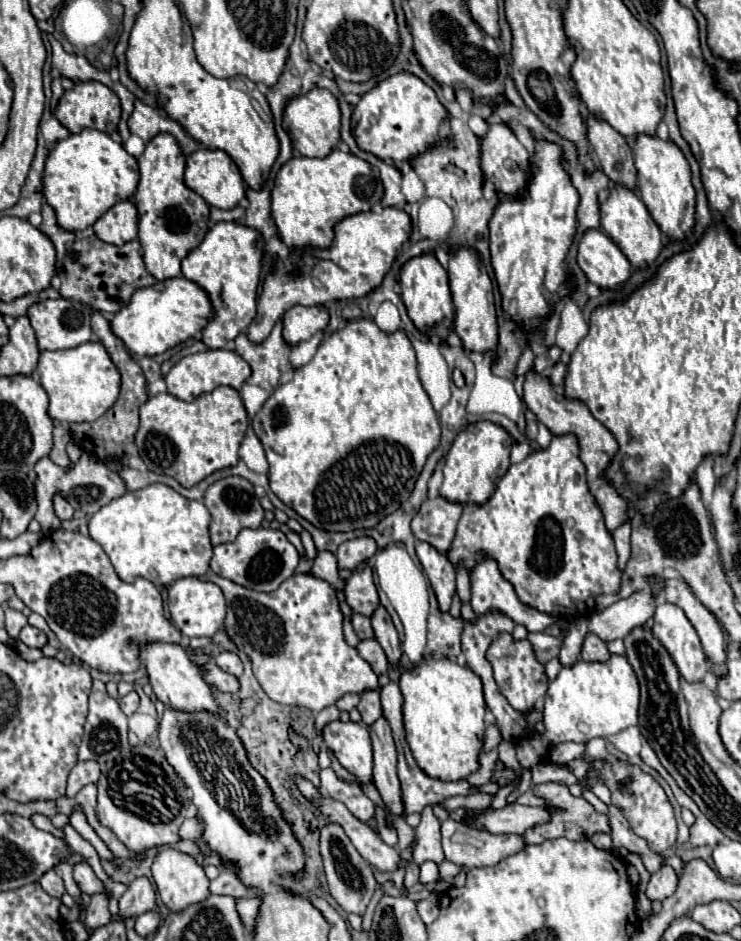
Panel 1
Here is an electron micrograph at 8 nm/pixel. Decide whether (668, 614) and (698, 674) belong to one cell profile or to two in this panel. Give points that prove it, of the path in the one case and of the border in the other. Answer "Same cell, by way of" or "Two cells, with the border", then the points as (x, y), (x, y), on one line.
Same cell, by way of (678, 638), (683, 666)

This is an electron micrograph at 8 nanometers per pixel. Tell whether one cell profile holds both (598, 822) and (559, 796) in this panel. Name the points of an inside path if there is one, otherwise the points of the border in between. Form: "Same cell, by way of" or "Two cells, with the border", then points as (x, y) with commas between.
Same cell, by way of (579, 817)

